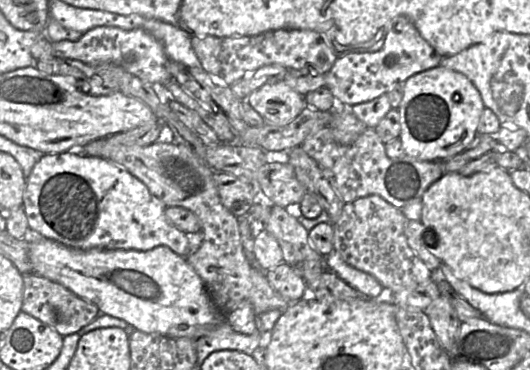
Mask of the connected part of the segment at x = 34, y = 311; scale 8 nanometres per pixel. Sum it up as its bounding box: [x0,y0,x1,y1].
[22,273,100,336]

